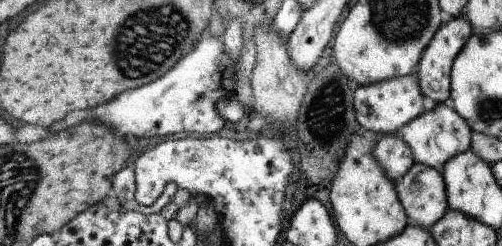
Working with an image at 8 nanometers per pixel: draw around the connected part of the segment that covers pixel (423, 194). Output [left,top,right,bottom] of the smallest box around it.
[396,162,449,230]

